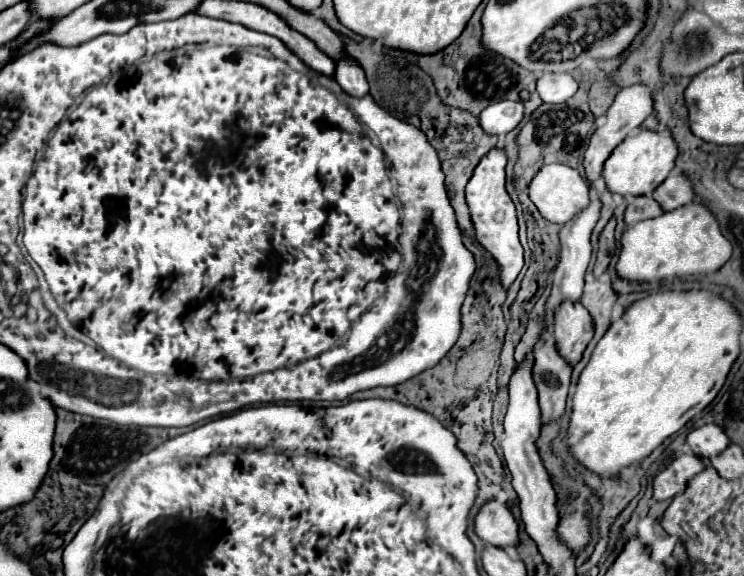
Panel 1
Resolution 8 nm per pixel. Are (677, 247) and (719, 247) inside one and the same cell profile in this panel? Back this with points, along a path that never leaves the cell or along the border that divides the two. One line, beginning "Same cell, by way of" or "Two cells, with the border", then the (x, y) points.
Same cell, by way of (691, 257)

